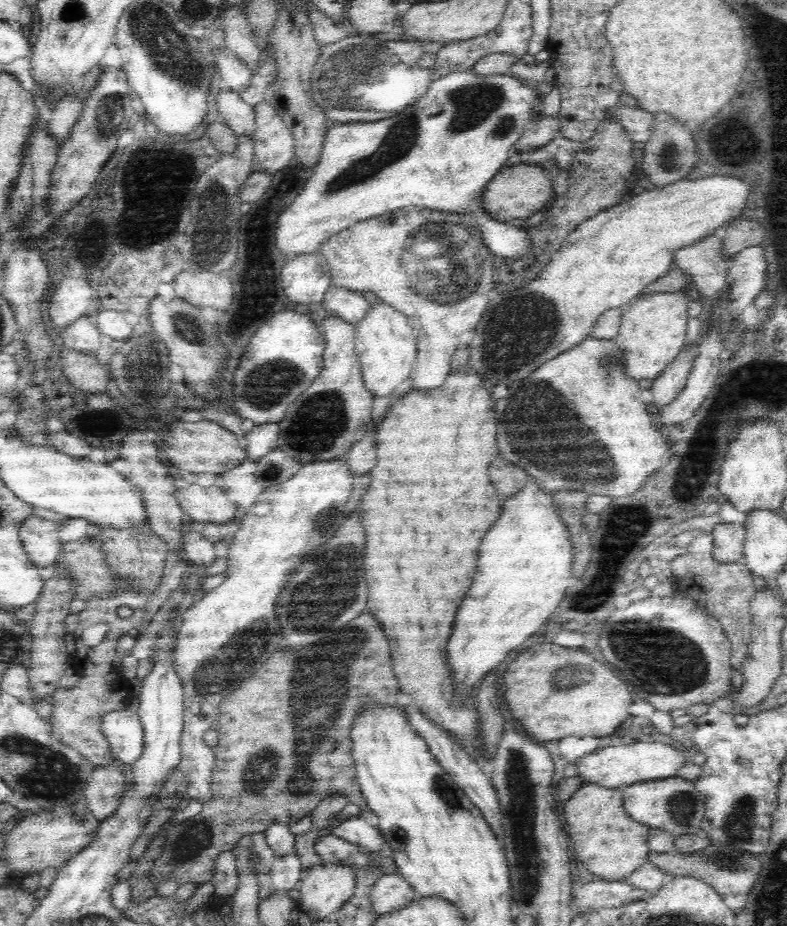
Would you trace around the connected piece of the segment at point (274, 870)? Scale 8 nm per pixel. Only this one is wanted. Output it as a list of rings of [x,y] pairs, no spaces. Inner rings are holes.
[[[274,856],[275,860],[270,868],[270,877],[274,890],[295,894],[304,871],[298,856]]]

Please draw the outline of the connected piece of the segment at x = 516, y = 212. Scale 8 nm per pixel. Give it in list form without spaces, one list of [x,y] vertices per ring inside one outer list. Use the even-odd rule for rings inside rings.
[[[521,162],[512,167],[504,167],[483,188],[481,203],[485,211],[493,218],[509,222],[520,222],[548,204],[553,191],[553,172],[538,165]]]

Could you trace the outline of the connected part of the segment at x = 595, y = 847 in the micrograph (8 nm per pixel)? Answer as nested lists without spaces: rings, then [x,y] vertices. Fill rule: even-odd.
[[[584,783],[564,804],[564,824],[566,824],[565,830],[570,840],[571,850],[578,852],[577,859],[586,865],[594,878],[620,881],[628,878],[632,872],[648,862],[650,829],[626,815],[623,795],[619,789]]]

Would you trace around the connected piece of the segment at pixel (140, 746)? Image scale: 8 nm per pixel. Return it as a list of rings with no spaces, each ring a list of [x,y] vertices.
[[[129,708],[102,716],[102,732],[116,760],[134,764],[144,752],[144,729],[140,717]]]

